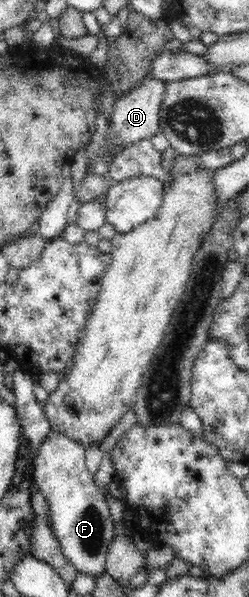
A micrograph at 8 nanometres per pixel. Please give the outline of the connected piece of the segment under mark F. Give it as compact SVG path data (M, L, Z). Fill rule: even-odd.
M49 429L37 457L33 459L33 479L48 503L49 526L61 552L79 574L97 578L106 572L106 556L116 537L109 503L95 485L86 466L86 447Z

